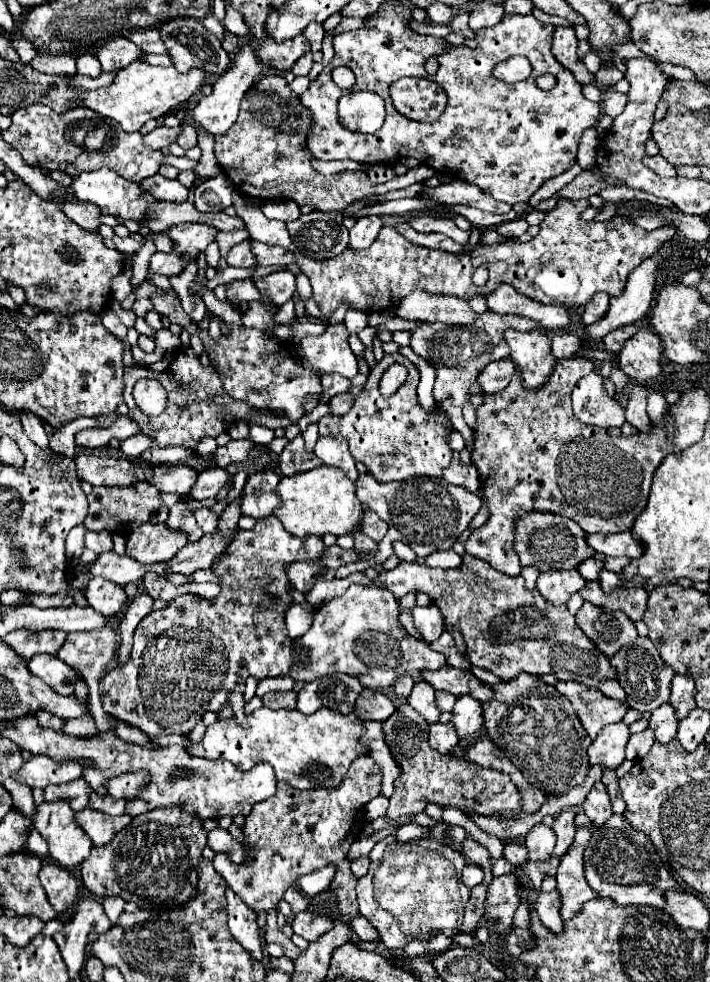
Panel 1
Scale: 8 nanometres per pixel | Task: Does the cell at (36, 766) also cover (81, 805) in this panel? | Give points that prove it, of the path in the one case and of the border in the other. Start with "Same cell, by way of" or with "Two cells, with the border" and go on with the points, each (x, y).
Two cells, with the border (44, 790), (48, 786), (61, 786), (62, 784), (75, 781), (75, 779), (80, 779), (83, 776)

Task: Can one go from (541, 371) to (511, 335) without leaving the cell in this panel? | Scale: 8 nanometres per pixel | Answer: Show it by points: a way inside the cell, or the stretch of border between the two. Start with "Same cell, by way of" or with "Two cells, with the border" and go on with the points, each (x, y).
Same cell, by way of (539, 363), (521, 338)

